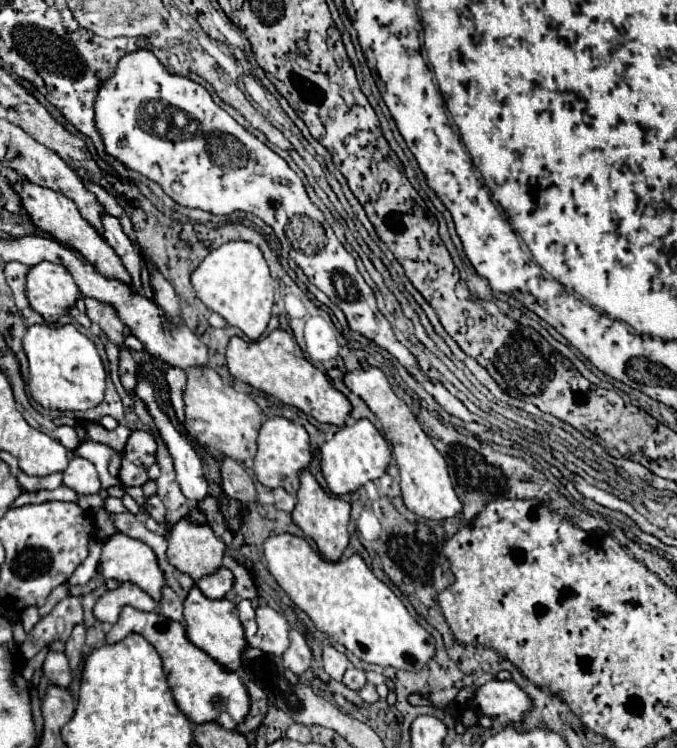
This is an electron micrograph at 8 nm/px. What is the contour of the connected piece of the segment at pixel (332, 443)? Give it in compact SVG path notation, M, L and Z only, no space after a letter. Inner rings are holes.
M360 419L352 427L338 429L338 433L322 445L320 463L328 489L334 495L346 495L354 493L368 481L376 481L378 477L382 477L386 473L390 457L392 457L390 447L386 439L380 435L380 431L368 419Z

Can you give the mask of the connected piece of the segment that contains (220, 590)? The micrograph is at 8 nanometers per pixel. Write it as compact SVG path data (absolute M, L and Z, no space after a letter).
M220 567L218 571L202 577L196 581L196 587L208 597L208 599L222 599L230 587L232 587L232 573L226 567Z

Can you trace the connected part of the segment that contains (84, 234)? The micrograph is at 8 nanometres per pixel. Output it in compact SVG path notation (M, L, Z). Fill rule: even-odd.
M26 179L20 181L18 185L24 187L24 189L18 191L20 203L22 203L24 211L30 215L32 223L34 223L38 229L42 229L44 233L52 235L52 237L58 239L60 243L64 243L64 245L80 251L82 257L84 257L88 263L92 263L104 277L120 279L122 283L128 283L128 271L124 271L124 265L120 263L120 257L112 251L112 247L108 247L108 243L106 243L100 235L96 235L96 229L76 211L76 205L74 205L68 197L64 197L64 195L52 191L52 189L34 185L34 183L26 181Z

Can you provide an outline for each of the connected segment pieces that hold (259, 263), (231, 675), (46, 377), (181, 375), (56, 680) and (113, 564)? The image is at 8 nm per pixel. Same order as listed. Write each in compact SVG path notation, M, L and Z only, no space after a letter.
M230 241L208 253L192 273L192 285L198 299L222 315L228 325L238 327L248 339L258 339L270 321L274 305L274 283L262 251L248 241Z
M126 605L120 611L120 619L116 621L116 625L112 625L110 633L106 633L106 641L118 643L128 633L138 633L148 643L154 645L154 649L162 657L164 675L172 689L174 701L192 723L202 725L202 723L214 721L220 727L234 731L246 719L246 715L250 711L250 699L248 699L244 681L240 679L240 675L236 671L224 669L208 653L204 653L194 643L190 643L186 639L186 631L184 631L182 623L164 619L160 613L144 613L144 611L138 611L134 607Z
M72 323L62 327L32 325L24 335L22 347L30 363L30 396L44 409L86 411L96 407L104 399L106 371L98 355L98 349Z
M168 369L168 371L166 371L166 381L168 381L168 387L170 387L170 401L172 401L172 407L174 407L174 411L176 411L178 421L182 423L182 421L184 421L182 389L184 389L184 383L186 383L186 373L184 373L182 369Z
M48 651L46 655L46 661L42 665L42 671L44 671L44 677L56 685L56 687L62 687L66 689L72 681L72 675L70 675L70 667L68 667L68 659L64 653L56 653L56 651Z
M114 533L110 535L104 545L102 545L102 557L100 557L100 563L98 563L98 573L104 577L104 579L116 579L120 583L124 581L130 581L130 583L136 583L142 591L146 591L154 601L160 599L162 595L162 587L166 585L164 581L164 575L158 567L158 561L156 561L156 555L154 551L138 541L138 539L132 539L124 533Z

